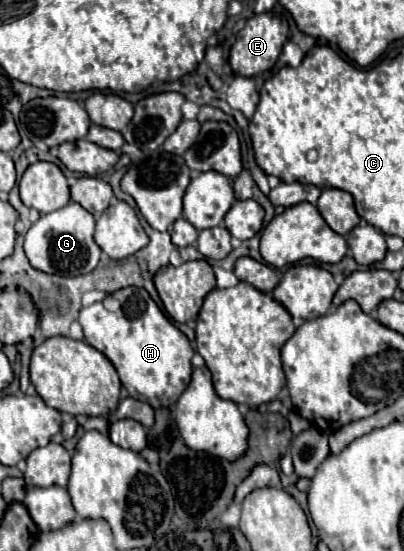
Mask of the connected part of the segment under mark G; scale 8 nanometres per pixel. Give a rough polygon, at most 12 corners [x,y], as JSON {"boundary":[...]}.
{"boundary":[[76,201],[40,215],[24,237],[32,267],[90,273],[102,249]]}

